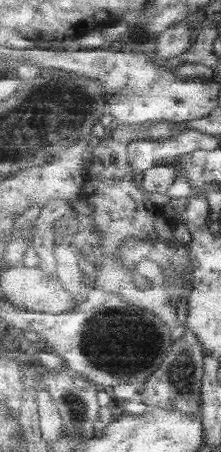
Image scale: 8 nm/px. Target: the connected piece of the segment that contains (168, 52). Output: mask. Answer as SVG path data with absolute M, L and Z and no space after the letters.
M181 21L175 23L173 27L169 27L165 33L158 33L155 43L157 47L152 47L153 51L157 51L155 55L163 62L167 59L173 59L175 56L184 54L191 45L189 44L189 36L191 32L189 21Z

